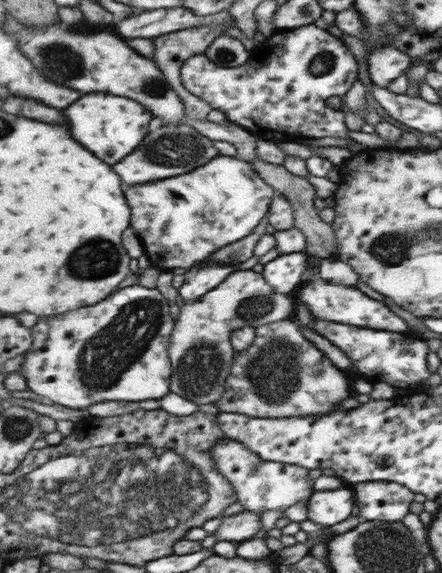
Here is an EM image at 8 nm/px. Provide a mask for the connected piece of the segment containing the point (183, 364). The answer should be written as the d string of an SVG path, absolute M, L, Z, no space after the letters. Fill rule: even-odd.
M236 270L226 278L216 289L206 293L202 299L196 302L183 301L180 307L179 316L175 321L175 331L171 335L171 344L168 348L169 356L172 359L173 371L171 375L171 392L197 403L215 404L222 399L227 392L227 379L232 371L232 363L235 363L237 351L231 342L232 334L244 327L268 325L282 320L292 319L290 313L294 313L296 305L290 297L290 293L276 293L272 285L261 273L252 270Z

